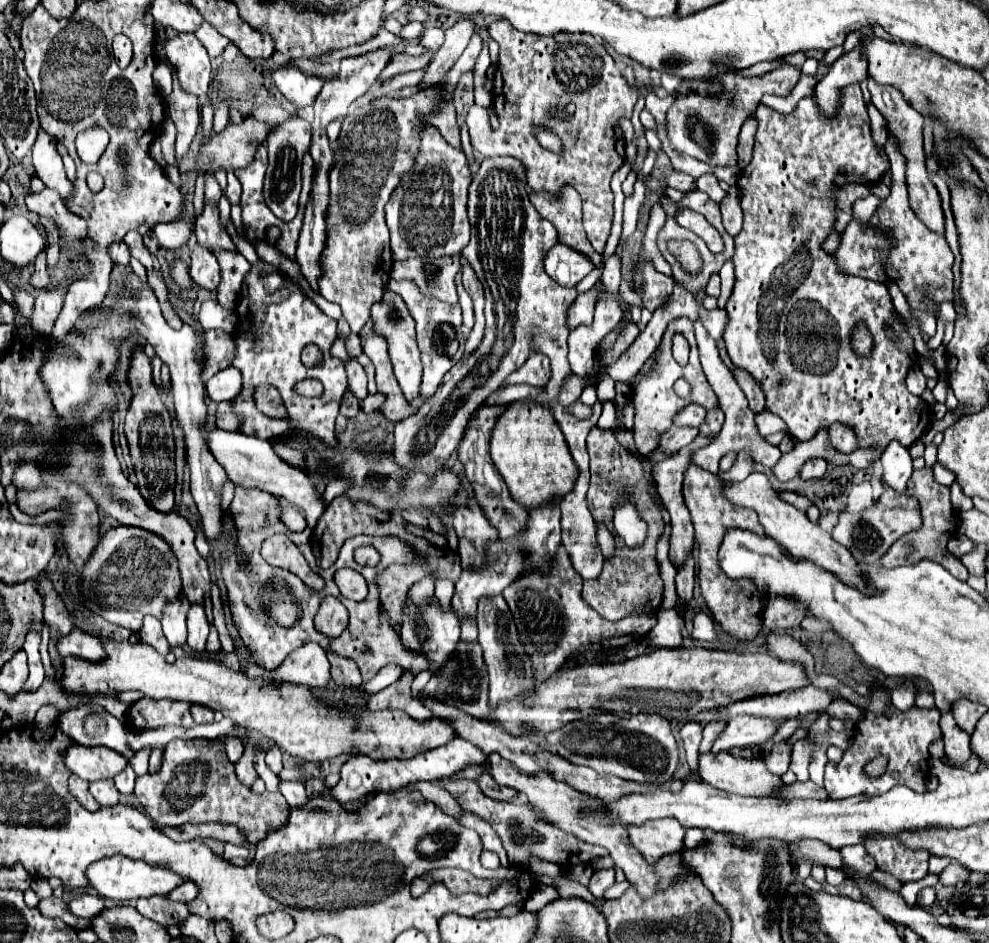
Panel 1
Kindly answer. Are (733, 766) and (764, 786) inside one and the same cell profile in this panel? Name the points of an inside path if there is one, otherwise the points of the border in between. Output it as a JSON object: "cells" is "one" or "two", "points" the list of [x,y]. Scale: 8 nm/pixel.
{"cells":"one","points":[[744,786]]}

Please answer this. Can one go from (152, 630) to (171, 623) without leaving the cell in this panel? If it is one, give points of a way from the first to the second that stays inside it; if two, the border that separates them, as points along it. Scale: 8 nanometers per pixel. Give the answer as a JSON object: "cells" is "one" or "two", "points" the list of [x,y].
{"cells":"two","points":[[161,620],[165,638],[168,640],[168,643],[170,644],[172,651]]}

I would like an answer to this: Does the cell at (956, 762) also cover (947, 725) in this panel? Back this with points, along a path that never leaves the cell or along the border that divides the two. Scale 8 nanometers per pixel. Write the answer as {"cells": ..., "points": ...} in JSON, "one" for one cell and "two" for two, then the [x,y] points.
{"cells":"one","points":[[956,742]]}

